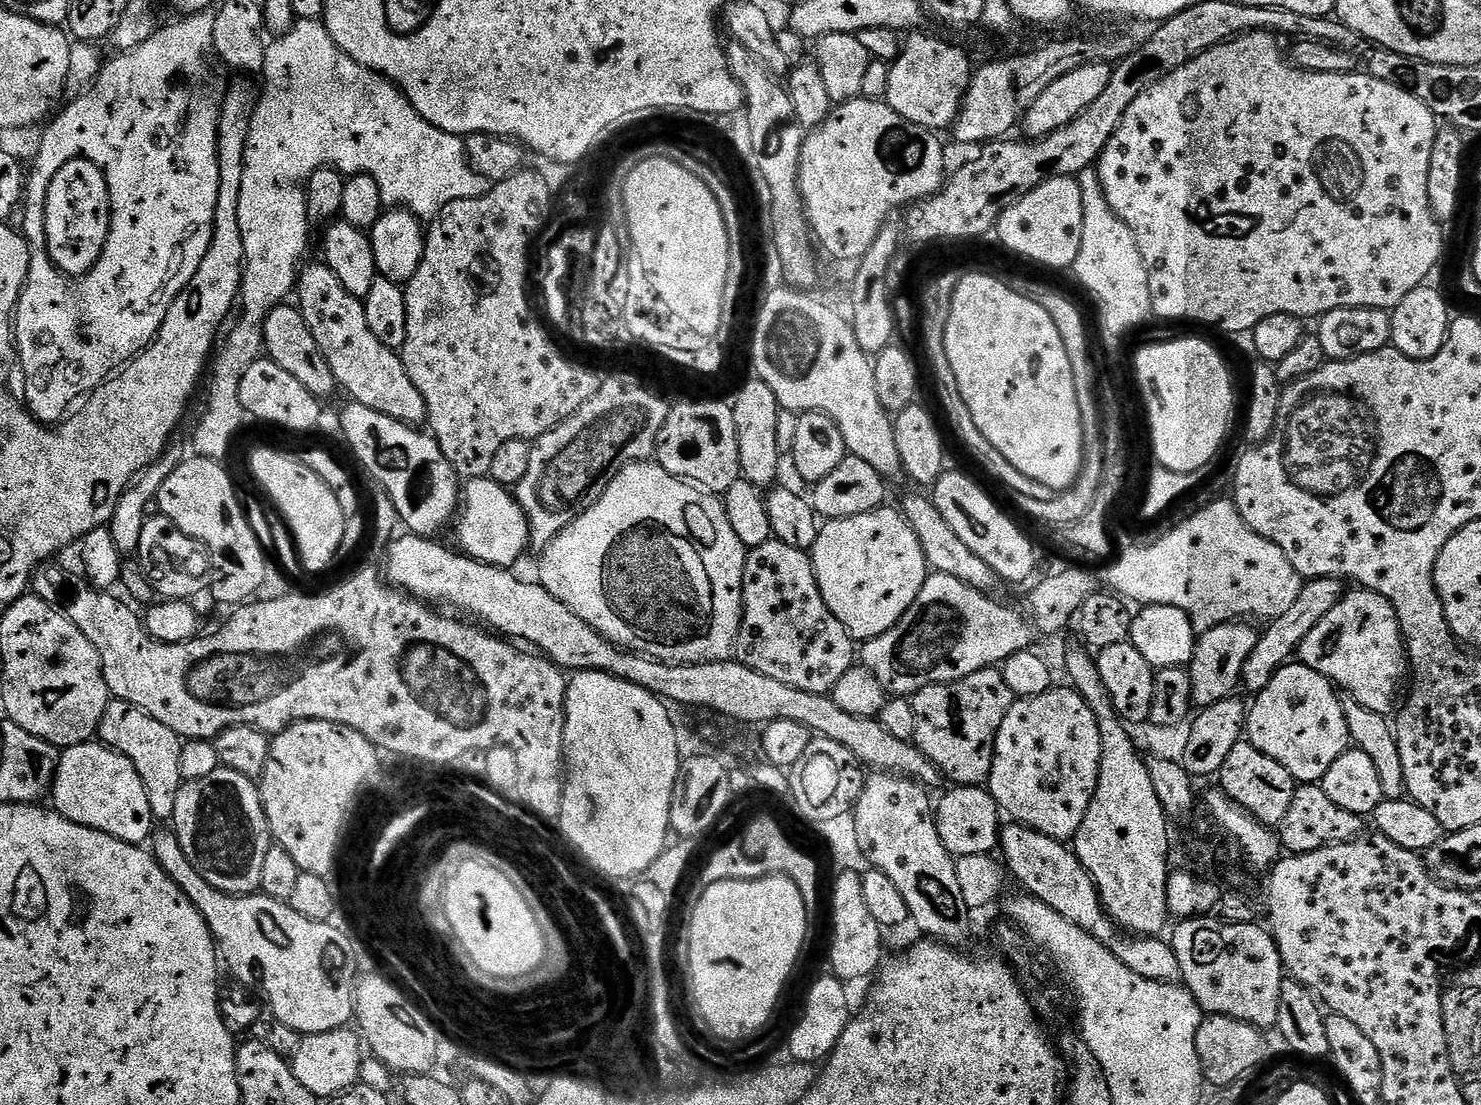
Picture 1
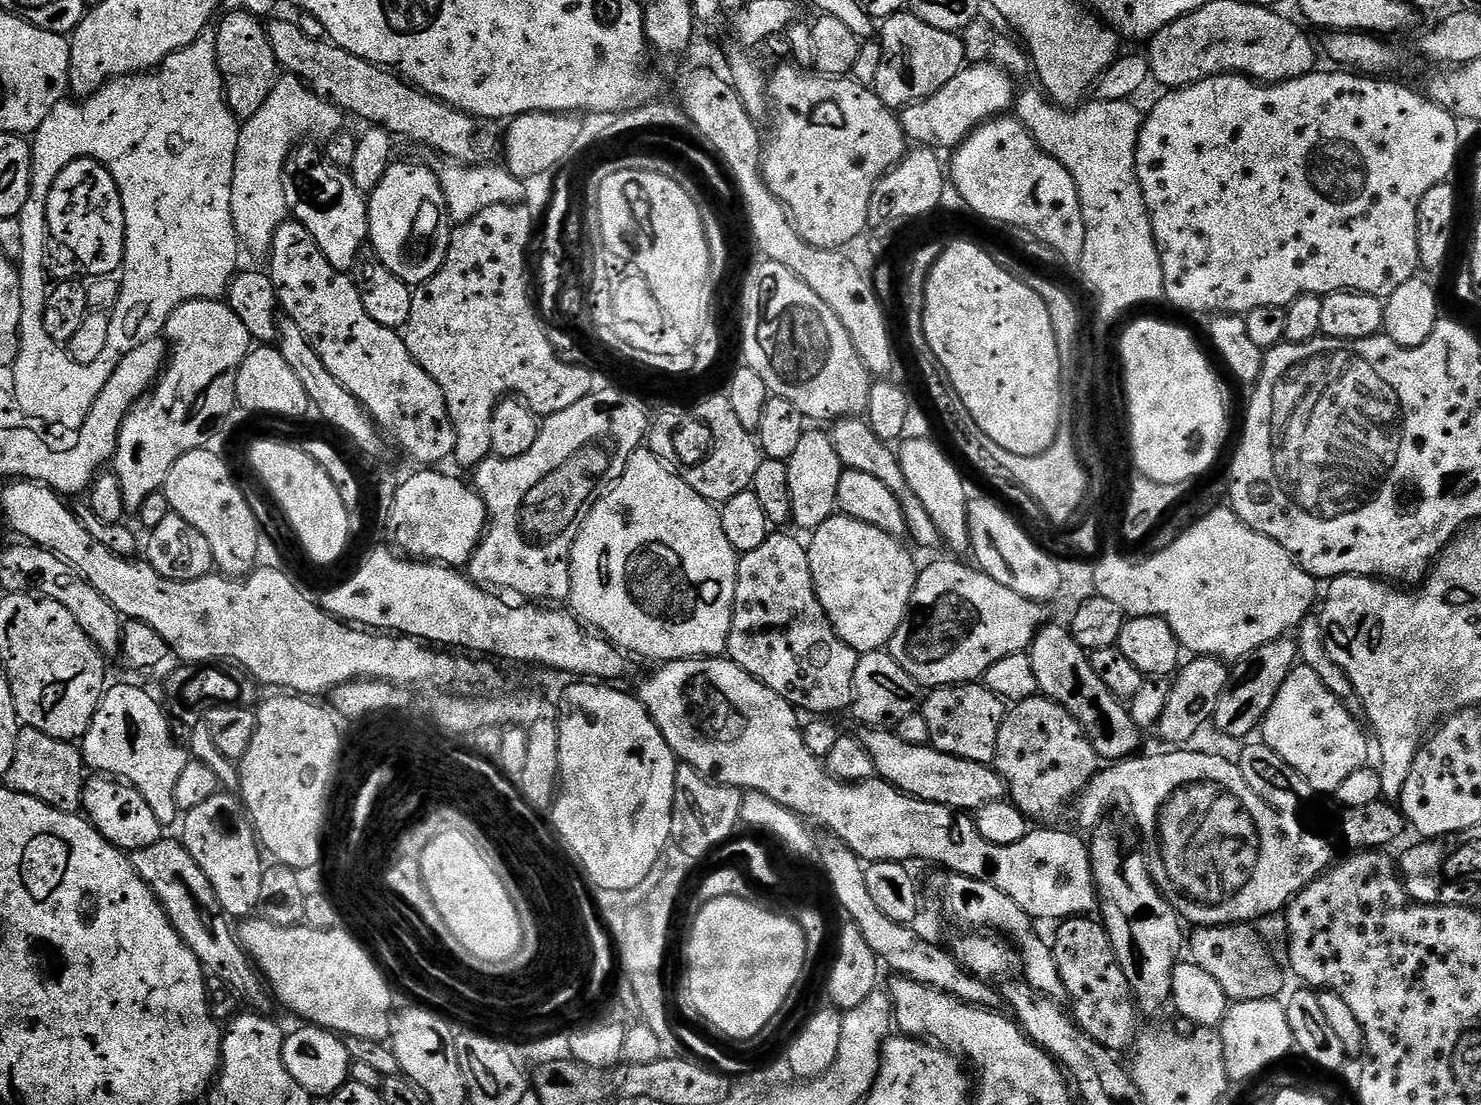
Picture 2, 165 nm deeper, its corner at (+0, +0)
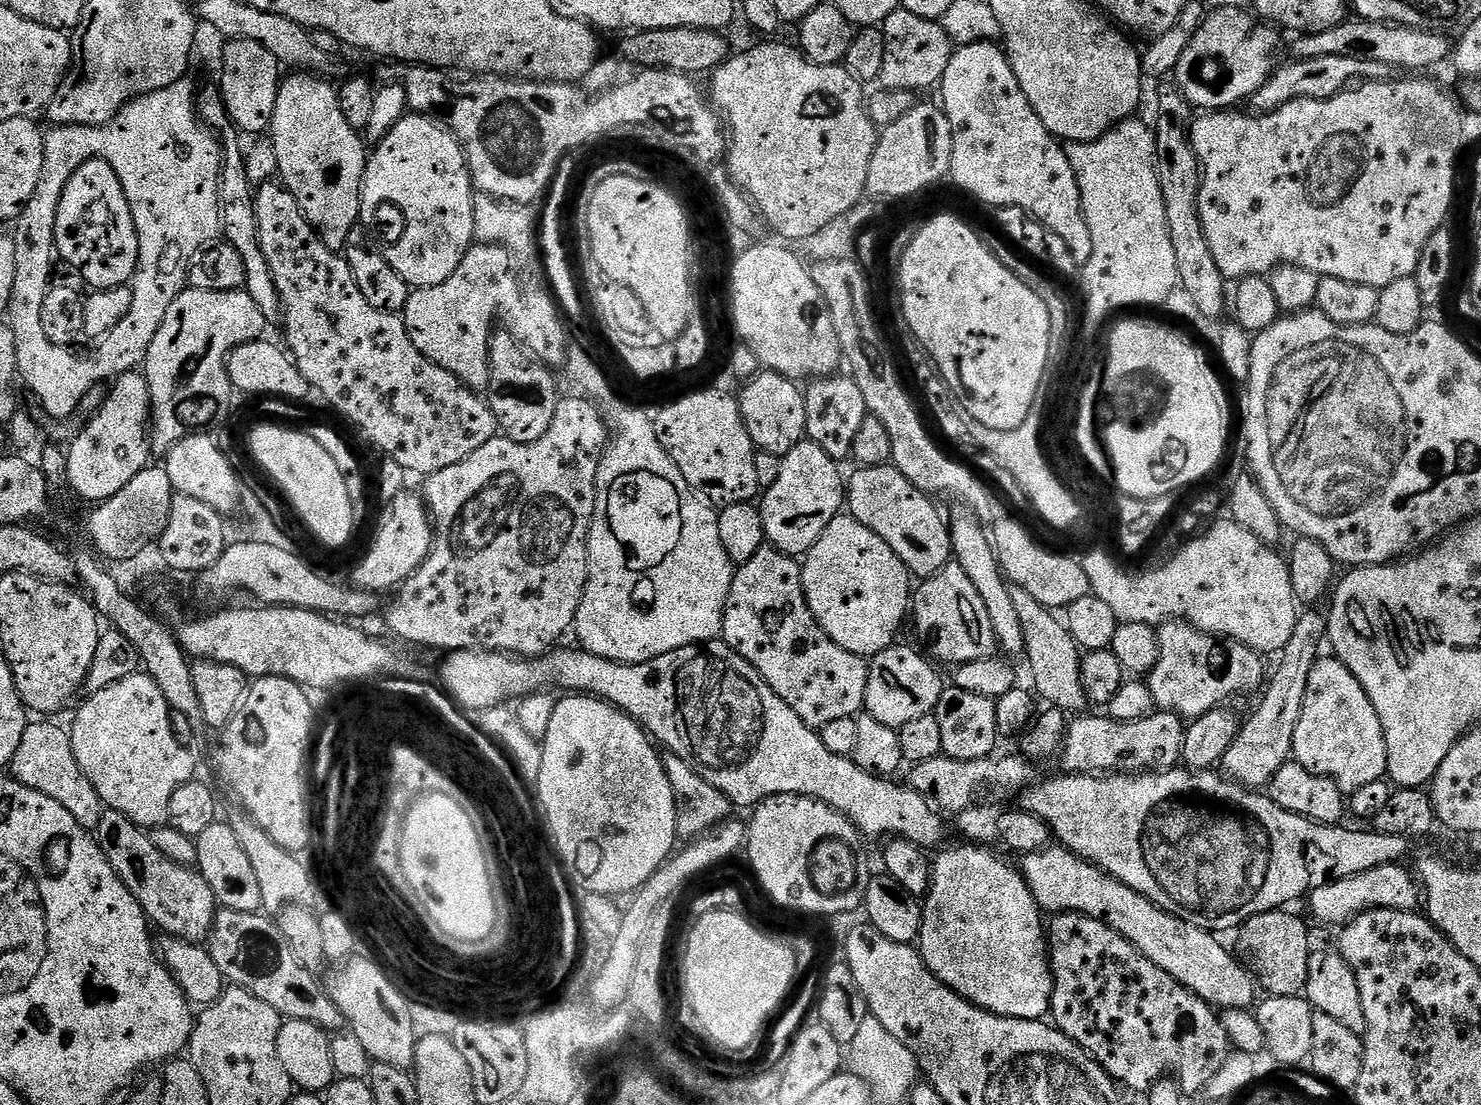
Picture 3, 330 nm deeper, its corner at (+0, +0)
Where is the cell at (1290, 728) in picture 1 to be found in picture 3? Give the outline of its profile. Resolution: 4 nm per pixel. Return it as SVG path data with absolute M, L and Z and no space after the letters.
M1325 655L1316 661L1314 670L1310 670L1302 714L1294 730L1292 756L1295 763L1306 770L1335 780L1345 794L1370 782L1383 780L1388 775L1382 722L1378 722L1378 714L1358 678L1354 678L1354 674L1350 674L1347 666L1335 655Z

